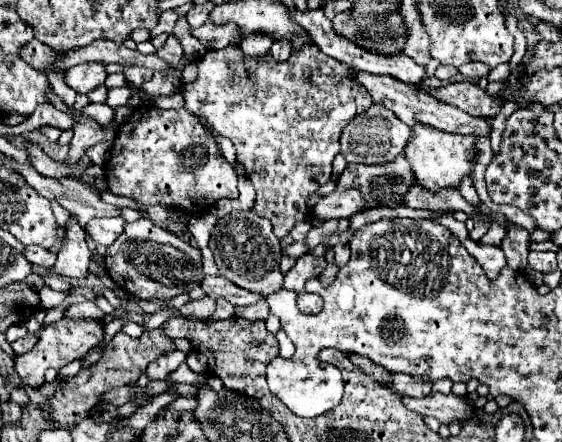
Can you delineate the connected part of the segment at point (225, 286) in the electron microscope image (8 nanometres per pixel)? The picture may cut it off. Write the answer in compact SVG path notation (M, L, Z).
M204 277L200 287L210 299L226 299L232 305L252 305L262 299L262 295L248 293L246 289L238 289L224 277Z

